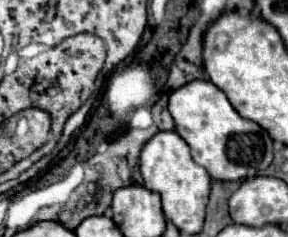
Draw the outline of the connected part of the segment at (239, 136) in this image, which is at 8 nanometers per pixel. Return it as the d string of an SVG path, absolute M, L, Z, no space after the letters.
M196 79L172 91L168 111L174 117L176 133L188 143L192 159L202 165L212 179L238 181L268 169L272 163L272 141L268 133L250 119L240 117L214 83Z

